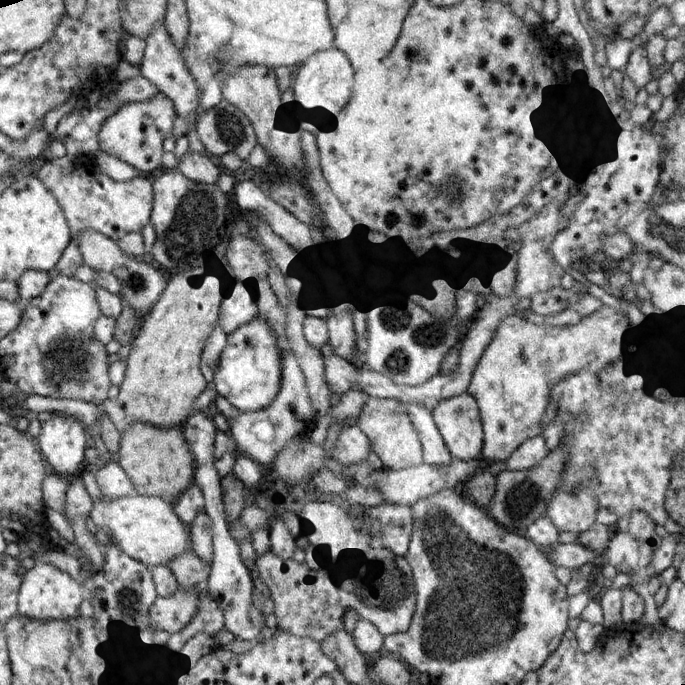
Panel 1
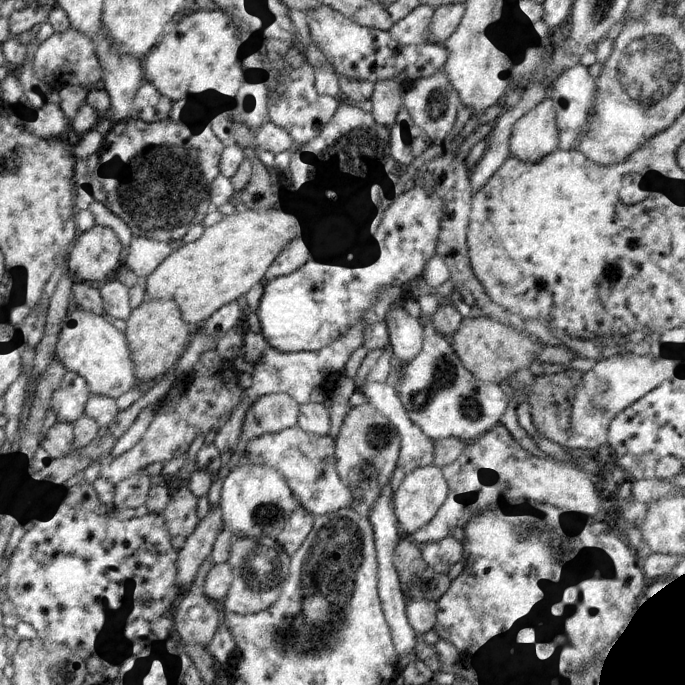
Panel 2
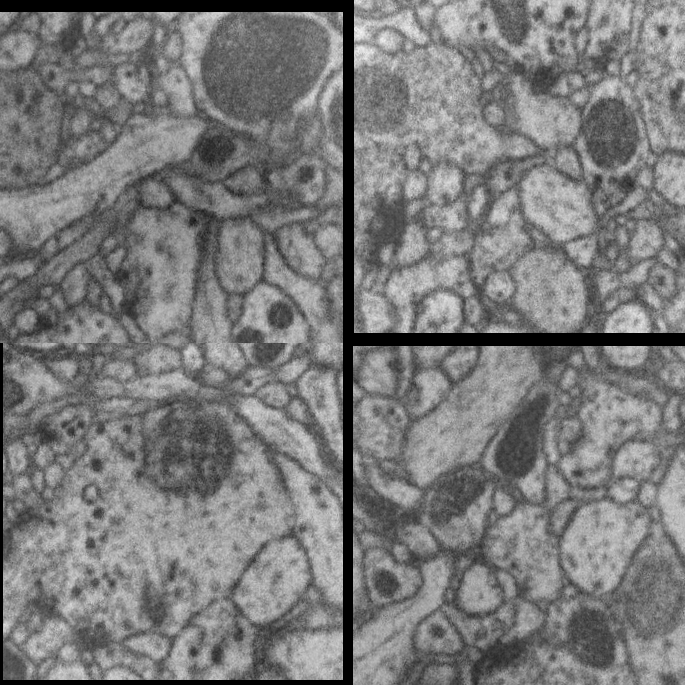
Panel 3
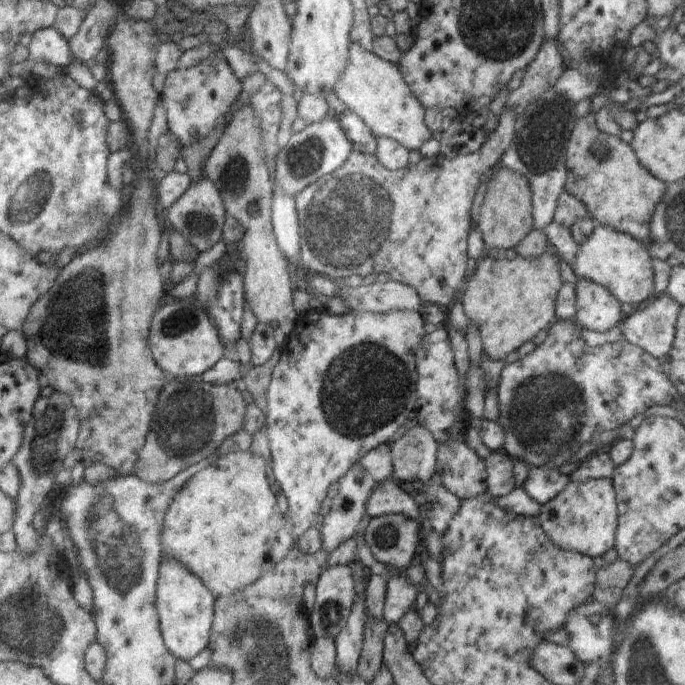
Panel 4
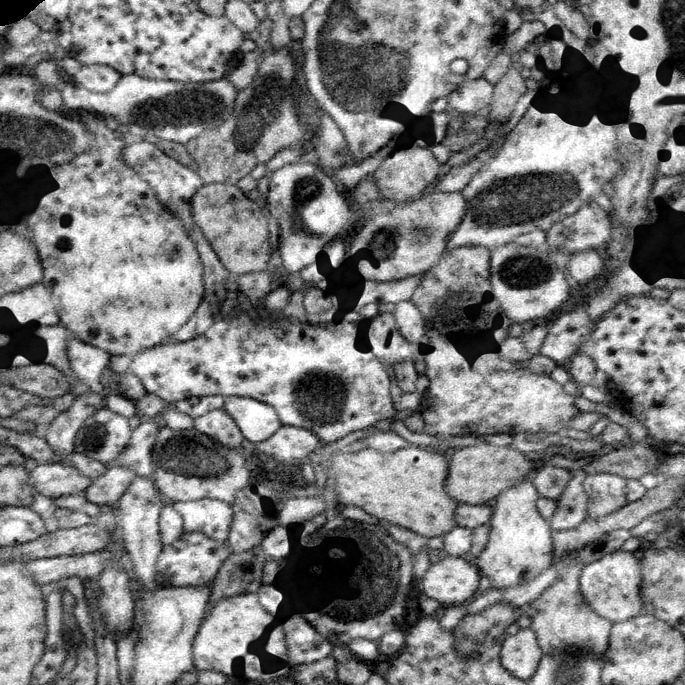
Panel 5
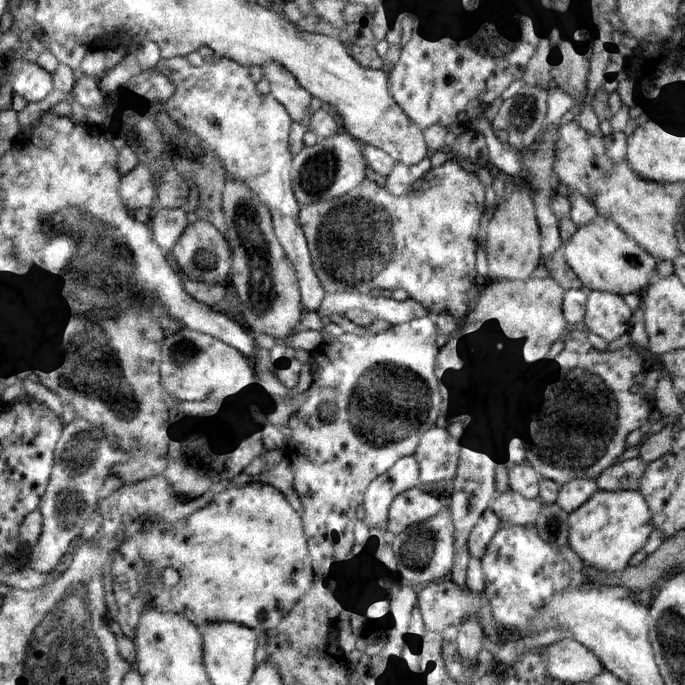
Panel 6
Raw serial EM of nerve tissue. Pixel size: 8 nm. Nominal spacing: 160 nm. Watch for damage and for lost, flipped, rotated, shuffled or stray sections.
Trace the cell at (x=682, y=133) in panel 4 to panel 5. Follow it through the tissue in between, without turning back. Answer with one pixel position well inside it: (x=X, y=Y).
(x=610, y=586)

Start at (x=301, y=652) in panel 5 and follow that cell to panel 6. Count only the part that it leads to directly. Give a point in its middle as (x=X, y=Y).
(x=627, y=475)

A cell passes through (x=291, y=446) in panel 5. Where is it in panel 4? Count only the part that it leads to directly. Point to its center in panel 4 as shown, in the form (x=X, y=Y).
(x=415, y=455)

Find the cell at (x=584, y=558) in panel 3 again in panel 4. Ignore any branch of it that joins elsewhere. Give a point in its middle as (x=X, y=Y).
(x=584, y=517)

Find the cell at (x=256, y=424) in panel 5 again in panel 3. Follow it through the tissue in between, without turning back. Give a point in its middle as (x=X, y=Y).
(x=429, y=387)

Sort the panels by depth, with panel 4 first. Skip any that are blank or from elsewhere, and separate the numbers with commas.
4, 6, 5, 2, 1, 3

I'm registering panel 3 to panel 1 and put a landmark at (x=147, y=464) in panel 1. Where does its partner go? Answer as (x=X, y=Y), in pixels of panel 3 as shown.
(x=550, y=271)

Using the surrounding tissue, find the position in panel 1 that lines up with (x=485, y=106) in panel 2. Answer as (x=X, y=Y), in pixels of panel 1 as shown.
(x=268, y=88)

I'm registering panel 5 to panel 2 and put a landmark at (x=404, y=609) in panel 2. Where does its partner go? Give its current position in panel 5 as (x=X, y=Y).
(x=497, y=116)

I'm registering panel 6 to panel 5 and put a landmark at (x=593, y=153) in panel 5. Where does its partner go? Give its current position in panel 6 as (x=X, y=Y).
(x=236, y=72)

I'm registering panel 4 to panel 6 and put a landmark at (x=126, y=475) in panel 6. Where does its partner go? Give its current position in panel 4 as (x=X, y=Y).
(x=107, y=437)

